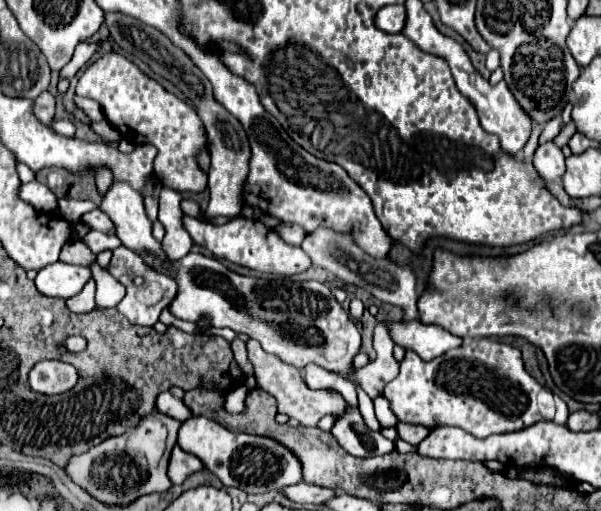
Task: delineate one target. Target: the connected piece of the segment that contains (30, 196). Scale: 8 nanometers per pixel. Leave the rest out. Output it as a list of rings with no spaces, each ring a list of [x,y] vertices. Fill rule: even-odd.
[[[37,180],[29,182],[29,184],[21,184],[19,188],[19,196],[27,202],[33,204],[39,212],[51,214],[53,210],[57,210],[57,198],[53,196],[53,192],[49,192],[43,184],[39,184]]]

